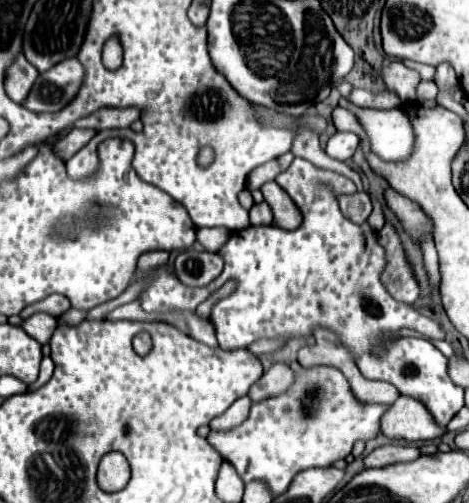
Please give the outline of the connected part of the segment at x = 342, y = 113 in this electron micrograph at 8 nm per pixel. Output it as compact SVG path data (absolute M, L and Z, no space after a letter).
M337 106L333 110L333 124L335 124L337 130L349 130L349 132L355 132L363 138L363 130L359 130L359 124L355 122L355 116L341 106Z

